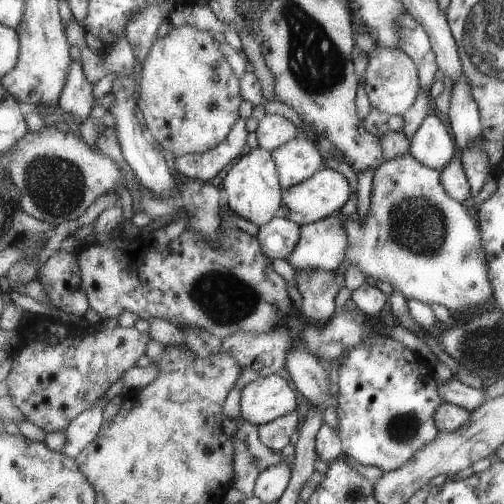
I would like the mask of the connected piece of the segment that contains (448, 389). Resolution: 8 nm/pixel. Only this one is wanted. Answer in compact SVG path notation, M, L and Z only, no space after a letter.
M455 376L447 382L439 382L439 390L444 402L452 403L466 410L471 414L478 410L487 398L485 387L476 388L460 382Z

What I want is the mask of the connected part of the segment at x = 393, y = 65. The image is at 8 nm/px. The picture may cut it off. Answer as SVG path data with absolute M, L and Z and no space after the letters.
M380 46L370 54L365 90L371 106L391 115L405 115L415 103L420 90L420 73L411 56L398 48Z

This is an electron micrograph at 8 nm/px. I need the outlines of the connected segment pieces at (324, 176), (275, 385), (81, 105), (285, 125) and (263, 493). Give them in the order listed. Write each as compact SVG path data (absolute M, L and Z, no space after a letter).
M327 166L320 169L311 179L284 191L283 216L300 226L312 224L340 211L349 198L351 198L351 184L347 176Z
M273 374L253 380L243 390L241 402L244 421L261 427L297 410L297 392L283 376Z
M80 59L73 60L67 74L67 86L59 98L59 108L67 114L78 116L78 122L83 123L91 117L95 100L94 84L85 76L83 62Z
M267 113L258 121L258 127L255 132L259 146L273 151L287 144L293 138L297 138L299 128L285 116Z
M282 463L263 470L262 475L256 479L254 495L262 503L278 502L288 490L292 475L292 463Z

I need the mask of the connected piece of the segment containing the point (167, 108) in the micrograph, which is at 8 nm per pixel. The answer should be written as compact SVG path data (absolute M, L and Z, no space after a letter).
M187 24L172 28L165 36L159 36L141 68L138 106L142 111L148 134L162 149L176 156L209 152L217 148L238 122L239 104L242 100L241 77L229 66L227 56L221 51L221 42L213 38L215 33L199 30Z

